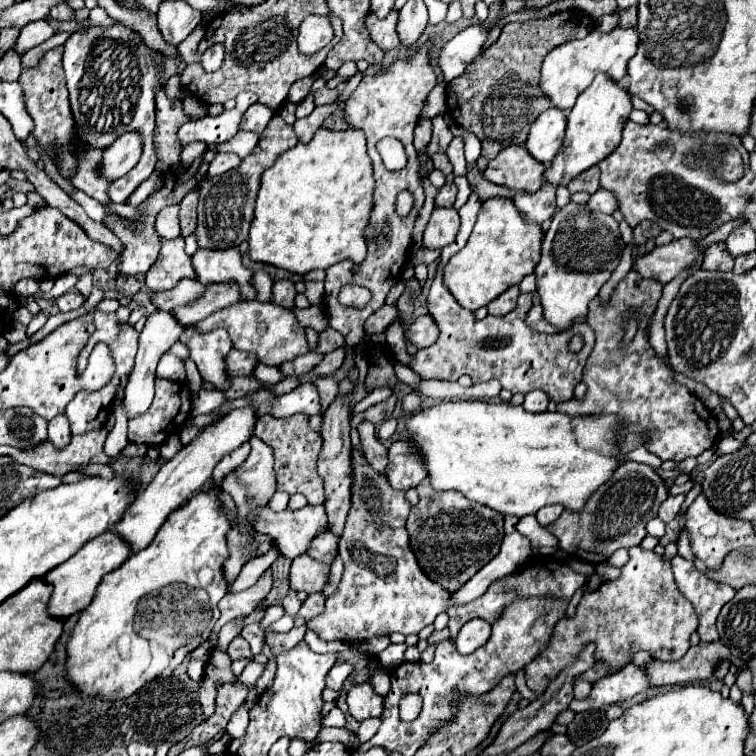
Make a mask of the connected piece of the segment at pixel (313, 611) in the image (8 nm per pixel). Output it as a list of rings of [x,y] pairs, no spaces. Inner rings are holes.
[[[315,593],[315,595],[309,595],[309,599],[301,605],[297,617],[303,617],[305,623],[309,623],[309,619],[321,615],[323,611],[325,611],[325,597],[319,595],[319,593]]]

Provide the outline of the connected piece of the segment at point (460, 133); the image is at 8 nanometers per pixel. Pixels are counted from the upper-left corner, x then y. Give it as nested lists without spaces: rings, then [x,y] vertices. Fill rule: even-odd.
[[[451,125],[451,133],[453,133],[455,137],[461,137],[461,139],[463,139],[467,163],[475,163],[477,157],[479,157],[479,151],[481,151],[481,143],[479,143],[477,135],[473,135],[471,131],[465,131],[465,129],[457,127],[457,125]]]

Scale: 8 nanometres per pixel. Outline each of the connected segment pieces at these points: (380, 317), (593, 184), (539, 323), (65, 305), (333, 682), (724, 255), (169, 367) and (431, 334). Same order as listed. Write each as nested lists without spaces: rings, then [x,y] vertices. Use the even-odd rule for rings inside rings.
[[[385,304],[373,313],[365,322],[366,335],[382,333],[396,319],[398,310],[395,306]]]
[[[591,167],[587,169],[585,173],[581,173],[579,177],[575,177],[569,187],[567,187],[571,193],[577,193],[577,191],[585,191],[585,193],[595,193],[599,189],[599,167]]]
[[[539,303],[533,305],[531,311],[527,313],[527,325],[529,325],[531,329],[535,329],[535,331],[541,331],[541,333],[549,333],[549,335],[557,333],[557,327],[553,327],[551,323],[547,323],[547,321],[543,319],[543,315],[541,315],[541,305],[539,305]]]
[[[69,291],[65,295],[61,295],[57,301],[57,307],[61,313],[67,313],[67,311],[73,311],[73,309],[79,309],[83,303],[85,303],[85,297],[77,291]]]
[[[337,663],[331,671],[329,671],[329,675],[327,675],[327,687],[331,687],[331,689],[339,689],[341,685],[343,685],[343,681],[349,677],[353,673],[353,665],[351,663]]]
[[[715,243],[705,251],[703,269],[709,269],[709,271],[731,271],[733,269],[733,257],[729,257],[725,243]]]
[[[165,353],[161,359],[159,359],[159,365],[157,365],[157,377],[165,377],[169,381],[185,381],[185,363],[183,359],[171,355],[171,353]]]
[[[431,315],[417,317],[411,323],[411,327],[407,327],[407,331],[405,331],[407,343],[411,343],[417,349],[425,349],[425,347],[433,345],[437,341],[437,335],[439,335],[439,329],[437,329]]]

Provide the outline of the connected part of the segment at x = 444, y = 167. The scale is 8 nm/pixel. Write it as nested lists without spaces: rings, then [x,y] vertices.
[[[436,153],[431,156],[431,159],[433,161],[434,168],[443,172],[445,176],[453,172],[453,166],[445,153]]]

